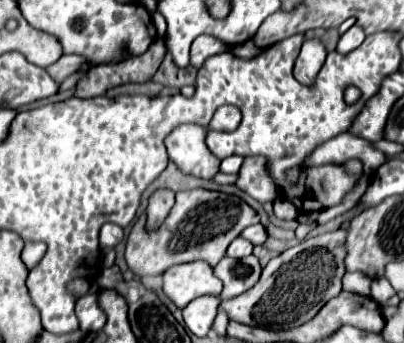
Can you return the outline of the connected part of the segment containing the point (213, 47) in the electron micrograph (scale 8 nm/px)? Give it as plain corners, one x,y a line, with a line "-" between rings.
201,35
193,41
191,45
191,65
193,67
201,67
203,61
211,55
217,55
221,51
227,51
227,45
211,35

